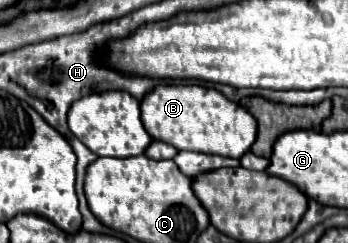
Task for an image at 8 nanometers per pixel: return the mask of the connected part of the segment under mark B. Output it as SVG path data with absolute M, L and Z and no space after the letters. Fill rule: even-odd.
M160 85L140 101L142 123L152 139L164 141L178 151L212 153L240 159L256 141L256 119L222 93L198 85Z

